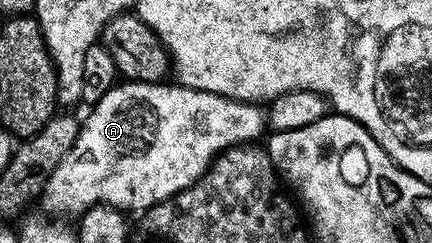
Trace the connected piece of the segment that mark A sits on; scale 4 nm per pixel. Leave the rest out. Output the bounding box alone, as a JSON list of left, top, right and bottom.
[39,82,267,217]

